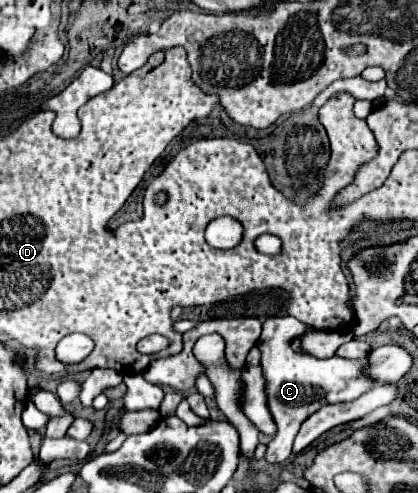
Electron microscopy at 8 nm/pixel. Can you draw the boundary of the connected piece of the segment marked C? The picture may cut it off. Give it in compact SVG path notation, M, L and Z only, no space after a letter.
M274 316L264 320L262 324L262 336L258 348L262 350L262 370L268 380L268 406L278 426L278 438L280 438L280 456L264 456L266 462L270 464L284 462L292 454L292 442L302 422L310 414L314 414L326 404L356 400L376 384L368 374L368 364L370 364L368 358L348 360L332 356L332 358L317 359L296 354L290 346L290 340L294 336L302 336L302 332L308 332L308 328L292 316Z

